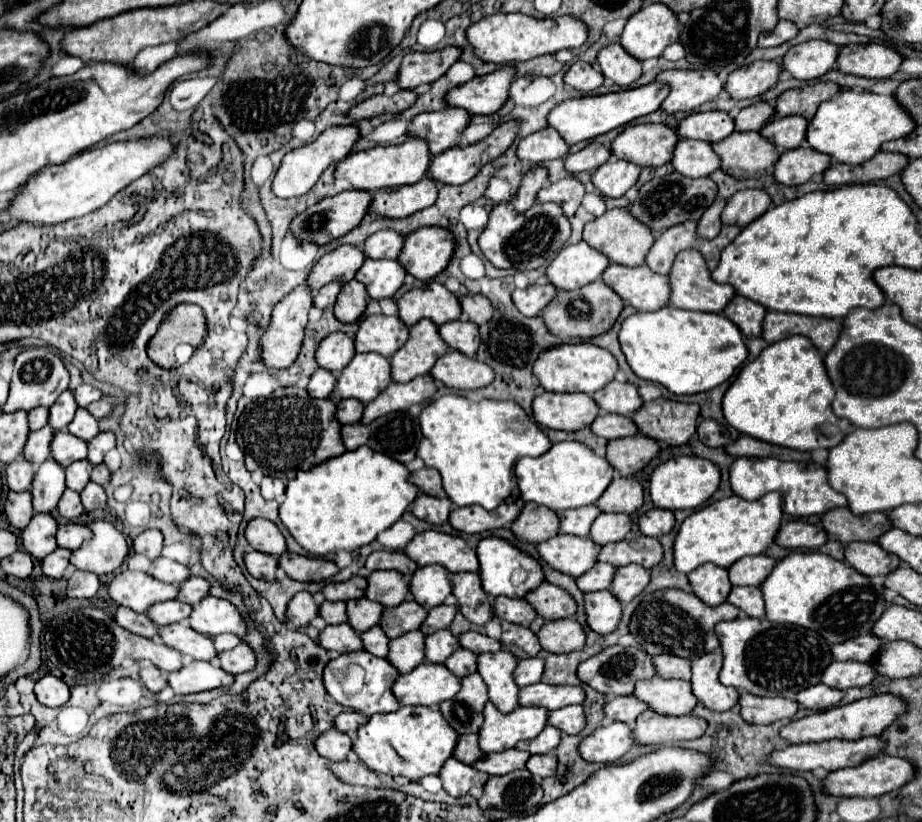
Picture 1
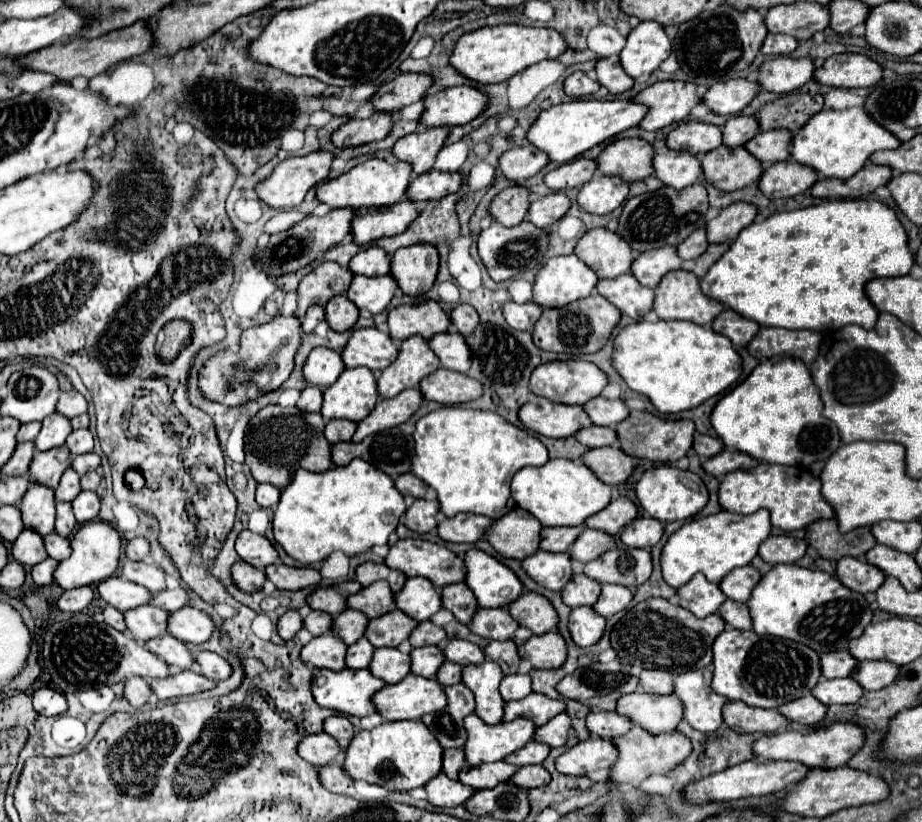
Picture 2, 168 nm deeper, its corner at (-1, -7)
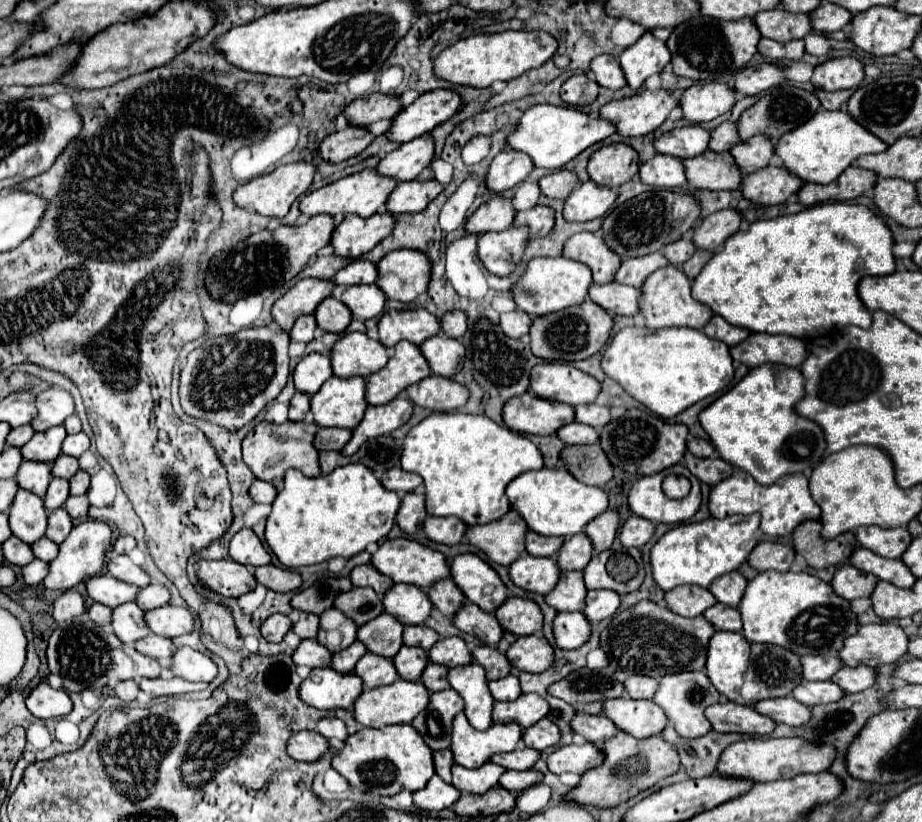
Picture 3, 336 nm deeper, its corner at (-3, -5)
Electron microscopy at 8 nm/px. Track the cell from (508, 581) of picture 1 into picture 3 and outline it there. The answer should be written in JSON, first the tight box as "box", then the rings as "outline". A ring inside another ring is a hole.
{"box":[451,555,507,613],"outline":[[[457,555],[451,565],[451,579],[465,593],[465,597],[487,613],[493,613],[507,597],[507,589],[499,575],[477,555]]]}

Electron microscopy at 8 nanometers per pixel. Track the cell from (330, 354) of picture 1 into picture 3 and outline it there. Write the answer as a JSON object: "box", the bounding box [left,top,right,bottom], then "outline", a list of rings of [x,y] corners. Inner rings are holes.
{"box":[293,353,333,395],"outline":[[[309,353],[299,361],[299,365],[293,371],[293,383],[295,389],[301,393],[315,395],[319,387],[333,375],[329,357],[319,355],[319,353]]]}

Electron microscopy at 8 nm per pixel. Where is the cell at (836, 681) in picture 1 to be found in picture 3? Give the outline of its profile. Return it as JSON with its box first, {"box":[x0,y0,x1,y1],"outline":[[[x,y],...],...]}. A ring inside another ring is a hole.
{"box":[791,681,845,707],"outline":[[[821,681],[821,683],[801,683],[793,689],[791,695],[799,703],[813,707],[813,705],[821,705],[825,701],[837,701],[837,697],[843,697],[845,693],[841,693],[841,689],[837,689],[837,685],[833,685],[833,681]]]}

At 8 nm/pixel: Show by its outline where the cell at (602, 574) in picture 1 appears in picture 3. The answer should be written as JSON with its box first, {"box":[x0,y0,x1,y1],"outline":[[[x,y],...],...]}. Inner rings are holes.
{"box":[545,571,585,611],"outline":[[[569,571],[559,575],[553,591],[545,595],[545,603],[555,611],[581,611],[585,607],[585,593],[581,571]]]}

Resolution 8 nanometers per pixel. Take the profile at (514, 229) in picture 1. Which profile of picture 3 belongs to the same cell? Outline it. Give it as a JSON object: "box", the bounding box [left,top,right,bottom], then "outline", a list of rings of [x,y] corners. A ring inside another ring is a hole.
{"box":[477,227,527,275],"outline":[[[511,227],[499,233],[485,233],[477,239],[477,255],[485,269],[493,275],[509,275],[523,257],[527,229]]]}

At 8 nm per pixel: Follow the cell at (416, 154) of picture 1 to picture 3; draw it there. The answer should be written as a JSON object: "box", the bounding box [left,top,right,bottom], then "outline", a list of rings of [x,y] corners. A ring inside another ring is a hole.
{"box":[299,169,395,217],"outline":[[[365,169],[361,173],[343,177],[335,183],[329,183],[317,191],[313,191],[311,195],[305,195],[299,203],[299,211],[301,215],[313,217],[313,215],[331,215],[331,217],[345,217],[349,213],[359,215],[359,217],[371,217],[375,213],[385,211],[385,201],[389,199],[389,193],[395,189],[395,181],[389,177],[377,177],[375,169]]]}

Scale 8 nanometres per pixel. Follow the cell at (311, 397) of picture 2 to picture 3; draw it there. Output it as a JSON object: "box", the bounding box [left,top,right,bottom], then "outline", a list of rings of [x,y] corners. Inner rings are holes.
{"box":[289,393,309,421],"outline":[[[295,393],[289,403],[289,421],[305,421],[309,415],[309,395]]]}

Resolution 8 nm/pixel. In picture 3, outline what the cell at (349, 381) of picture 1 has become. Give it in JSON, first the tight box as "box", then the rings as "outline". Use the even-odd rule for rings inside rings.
{"box":[311,377,367,429],"outline":[[[351,377],[349,381],[327,379],[311,397],[311,421],[319,427],[355,429],[367,409],[365,379]]]}

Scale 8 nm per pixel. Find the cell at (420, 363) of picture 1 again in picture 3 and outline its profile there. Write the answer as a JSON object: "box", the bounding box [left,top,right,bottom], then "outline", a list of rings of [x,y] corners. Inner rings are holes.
{"box":[365,341,429,405],"outline":[[[399,341],[389,353],[389,363],[367,377],[365,401],[369,401],[367,405],[389,403],[409,385],[429,375],[429,365],[425,357],[421,357],[419,347],[409,341]]]}

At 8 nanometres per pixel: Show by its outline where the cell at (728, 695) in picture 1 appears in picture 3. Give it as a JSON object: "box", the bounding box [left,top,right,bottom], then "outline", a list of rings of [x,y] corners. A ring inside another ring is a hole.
{"box":[651,671,719,739],"outline":[[[683,671],[683,673],[661,677],[659,679],[659,689],[655,691],[651,701],[657,703],[665,711],[667,719],[675,725],[675,731],[681,737],[697,739],[697,737],[711,731],[711,725],[705,717],[705,709],[719,701],[719,693],[717,693],[717,689],[713,689],[705,671]]]}

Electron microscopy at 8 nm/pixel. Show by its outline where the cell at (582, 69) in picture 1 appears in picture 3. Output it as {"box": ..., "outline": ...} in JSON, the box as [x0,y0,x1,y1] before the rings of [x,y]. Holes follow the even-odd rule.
{"box":[559,73,601,105],"outline":[[[581,73],[581,75],[569,77],[569,79],[563,83],[559,95],[561,95],[561,99],[563,99],[565,103],[569,103],[569,105],[589,105],[589,103],[593,103],[593,101],[597,99],[599,89],[601,89],[601,87],[599,87],[595,81],[589,81],[589,79]]]}

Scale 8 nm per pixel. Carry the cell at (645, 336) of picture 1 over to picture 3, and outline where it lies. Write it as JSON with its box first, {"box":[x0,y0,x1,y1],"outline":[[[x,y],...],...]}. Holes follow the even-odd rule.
{"box":[601,327,733,419],"outline":[[[625,327],[613,337],[611,345],[607,347],[601,359],[601,369],[607,377],[617,381],[633,399],[665,419],[675,417],[699,399],[721,391],[733,379],[733,359],[729,357],[729,347],[721,345],[719,341],[709,341],[709,337],[705,337],[705,333],[697,329],[685,327],[669,327],[657,331],[649,331],[645,327]]]}

